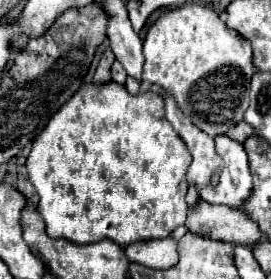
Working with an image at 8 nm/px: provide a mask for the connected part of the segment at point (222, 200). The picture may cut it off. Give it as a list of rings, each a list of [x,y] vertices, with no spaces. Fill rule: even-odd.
[[[215,136],[215,150],[223,160],[221,178],[219,178],[219,184],[205,186],[201,190],[201,198],[209,204],[241,208],[253,190],[243,144],[227,136]]]

